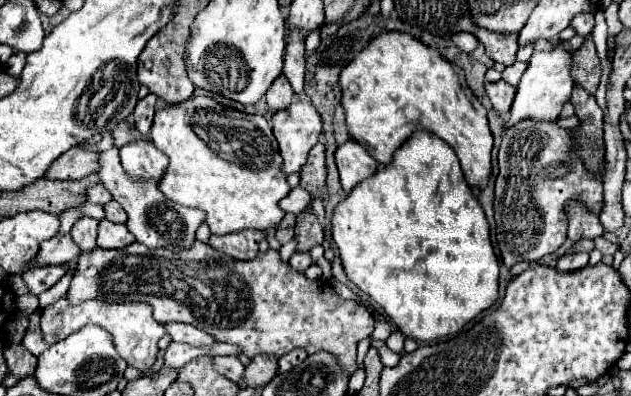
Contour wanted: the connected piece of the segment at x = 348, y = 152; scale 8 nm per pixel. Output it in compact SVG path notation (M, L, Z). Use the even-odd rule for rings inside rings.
M401 32L383 34L383 36L375 38L373 42L369 42L369 46L363 48L353 58L353 62L349 66L345 66L345 70L341 72L339 84L341 84L341 90L343 90L341 104L343 104L345 114L347 114L347 128L349 128L351 136L357 140L357 142L347 140L335 152L337 168L339 168L339 174L341 174L341 186L343 186L345 192L353 190L355 184L363 182L365 178L371 178L377 172L377 162L381 162L383 166L389 164L393 160L395 150L417 128L425 128L425 130L433 132L435 136L445 140L455 150L457 158L461 162L465 180L471 188L483 190L487 186L491 170L493 170L493 166L491 166L493 134L491 134L491 128L489 128L489 122L487 122L487 110L481 106L481 102L469 90L461 68L447 62L437 50L427 48L417 38L413 38L411 34L401 34ZM359 142L365 142L365 146L369 146L371 150L367 152Z

